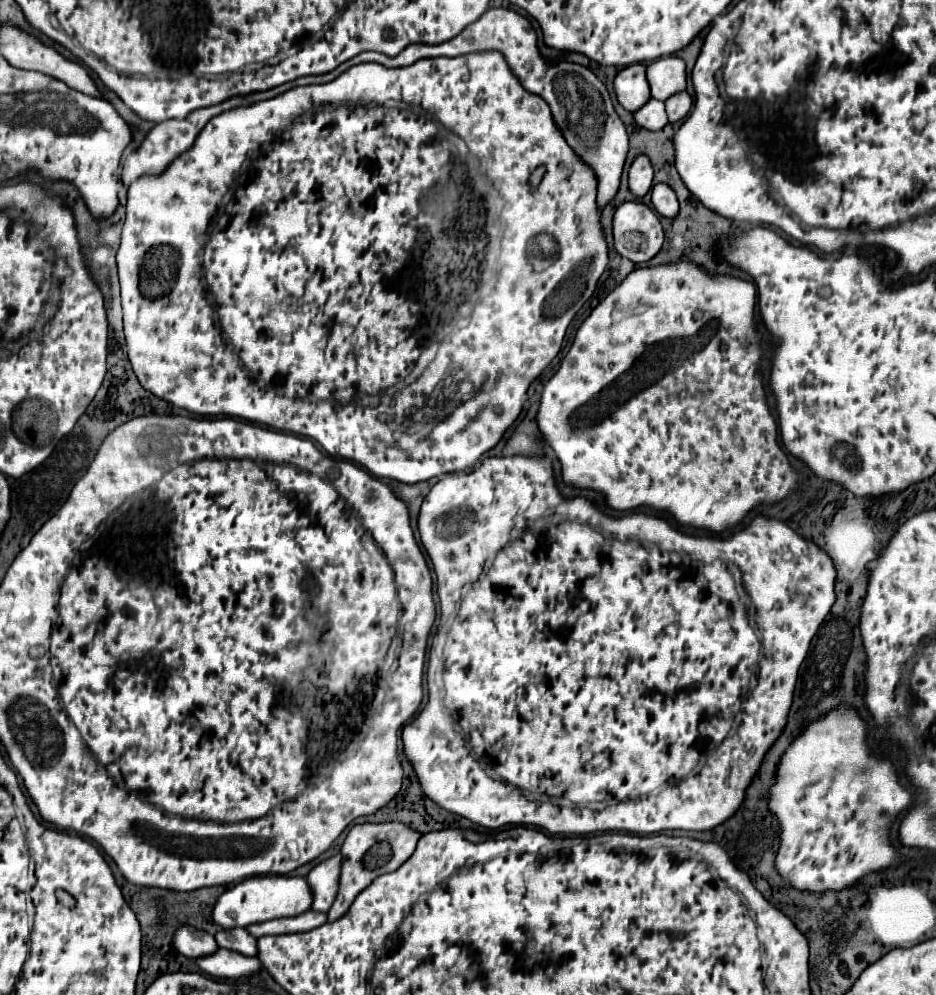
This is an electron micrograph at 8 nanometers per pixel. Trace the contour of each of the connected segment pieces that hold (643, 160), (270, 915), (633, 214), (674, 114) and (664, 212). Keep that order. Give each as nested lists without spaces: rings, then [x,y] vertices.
[[[638,155],[628,171],[628,185],[630,185],[630,191],[634,197],[644,197],[650,191],[652,175],[654,175],[654,169],[652,169],[648,157]]]
[[[290,875],[250,877],[218,897],[212,917],[220,927],[234,929],[234,927],[248,927],[252,923],[264,923],[278,917],[294,917],[308,911],[310,905],[312,893],[306,877],[290,877]]]
[[[640,201],[620,205],[612,219],[614,249],[632,263],[650,261],[664,243],[658,215]]]
[[[676,93],[674,97],[670,97],[666,101],[666,113],[668,113],[670,123],[684,119],[688,115],[690,107],[692,107],[692,97],[688,93]]]
[[[664,183],[654,185],[654,189],[652,189],[652,205],[654,205],[656,213],[662,215],[662,217],[674,219],[678,215],[676,193],[668,185],[664,185]]]

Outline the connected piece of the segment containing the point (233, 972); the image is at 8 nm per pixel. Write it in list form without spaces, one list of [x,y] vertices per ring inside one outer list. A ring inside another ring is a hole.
[[[218,949],[212,957],[202,957],[196,961],[202,971],[206,971],[212,977],[218,979],[242,979],[256,975],[262,969],[262,963],[258,957],[246,957],[234,951]]]

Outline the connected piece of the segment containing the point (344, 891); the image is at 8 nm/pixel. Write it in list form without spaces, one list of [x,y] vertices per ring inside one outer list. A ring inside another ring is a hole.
[[[396,821],[354,825],[348,831],[348,835],[344,839],[344,845],[340,849],[340,853],[344,857],[342,873],[340,873],[340,889],[338,889],[338,897],[336,897],[334,905],[328,911],[328,921],[340,919],[350,909],[356,895],[362,889],[366,889],[378,875],[396,871],[414,853],[416,843],[418,843],[420,837],[422,837],[422,833],[414,831],[412,827],[408,827],[404,823],[396,823]],[[368,867],[372,867],[372,869],[368,869]]]

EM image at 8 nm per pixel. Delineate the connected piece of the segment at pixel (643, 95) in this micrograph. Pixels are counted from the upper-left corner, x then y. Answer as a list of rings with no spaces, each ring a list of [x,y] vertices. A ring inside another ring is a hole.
[[[636,63],[636,65],[622,69],[614,79],[614,91],[616,91],[618,103],[630,113],[646,105],[648,99],[652,97],[650,85],[646,81],[646,65]]]

